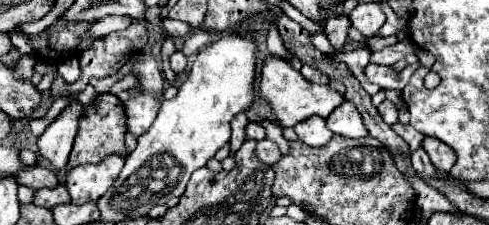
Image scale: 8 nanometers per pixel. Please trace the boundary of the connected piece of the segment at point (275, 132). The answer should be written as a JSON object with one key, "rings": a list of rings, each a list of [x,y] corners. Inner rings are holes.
{"rings":[[[261,121],[261,125],[267,129],[267,137],[269,137],[273,143],[277,143],[277,145],[281,147],[281,153],[283,153],[283,155],[289,153],[289,141],[283,137],[281,127],[277,127],[277,125],[271,123],[271,121]]]}

